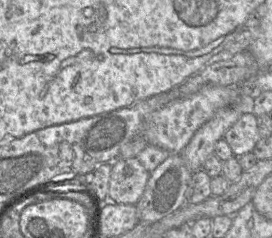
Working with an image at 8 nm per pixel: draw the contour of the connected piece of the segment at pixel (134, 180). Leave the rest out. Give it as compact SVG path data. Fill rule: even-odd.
M136 157L116 159L111 170L108 201L136 204L142 196L150 173Z

